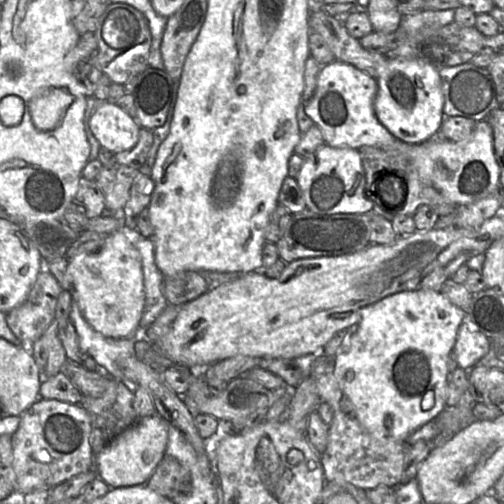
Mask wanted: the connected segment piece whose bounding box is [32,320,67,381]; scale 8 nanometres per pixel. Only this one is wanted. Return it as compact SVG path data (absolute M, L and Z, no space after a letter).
M55 320L46 332L33 343L32 355L38 365L42 381L60 372L67 357L58 337L58 324Z

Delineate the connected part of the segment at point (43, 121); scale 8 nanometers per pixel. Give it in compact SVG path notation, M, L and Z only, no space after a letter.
M49 88L30 103L34 126L40 131L51 131L59 126L72 103L72 96L59 88Z

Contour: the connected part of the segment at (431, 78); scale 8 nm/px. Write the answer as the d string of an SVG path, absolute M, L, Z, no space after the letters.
M389 57L376 80L376 116L395 137L406 143L423 143L441 128L445 113L439 67L426 57Z

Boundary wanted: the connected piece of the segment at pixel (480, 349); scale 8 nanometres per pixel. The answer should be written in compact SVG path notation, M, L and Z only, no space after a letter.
M467 316L462 321L454 346L458 367L471 370L490 350L491 341Z

